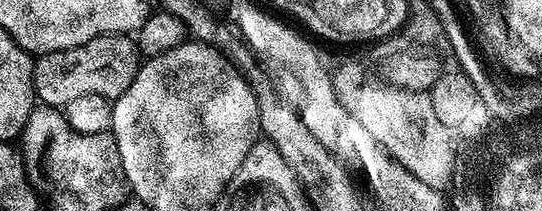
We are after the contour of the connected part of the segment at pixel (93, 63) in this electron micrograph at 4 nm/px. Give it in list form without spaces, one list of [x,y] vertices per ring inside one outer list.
[[[101,39],[100,42],[90,43],[78,51],[60,55],[55,59],[48,59],[43,63],[33,64],[28,71],[27,83],[30,86],[31,96],[44,103],[61,105],[72,101],[72,97],[92,97],[96,101],[109,105],[116,97],[120,97],[120,89],[124,89],[124,85],[128,85],[135,70],[134,49],[129,42],[120,39]]]

